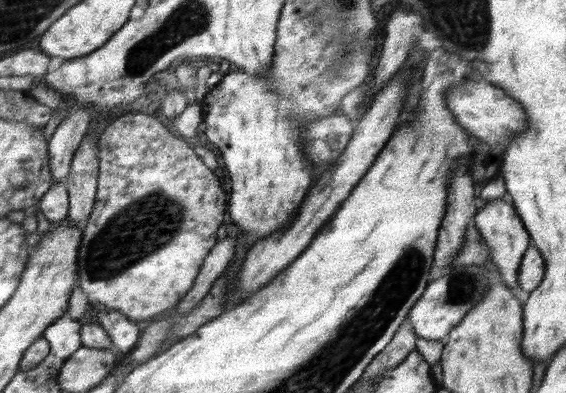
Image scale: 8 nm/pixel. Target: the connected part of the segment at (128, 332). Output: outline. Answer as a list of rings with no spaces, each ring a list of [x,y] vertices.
[[[105,309],[98,312],[97,317],[99,319],[97,321],[99,322],[98,325],[101,325],[110,334],[116,351],[127,353],[137,344],[139,329],[133,320],[123,317],[123,315],[124,313],[120,311]]]

